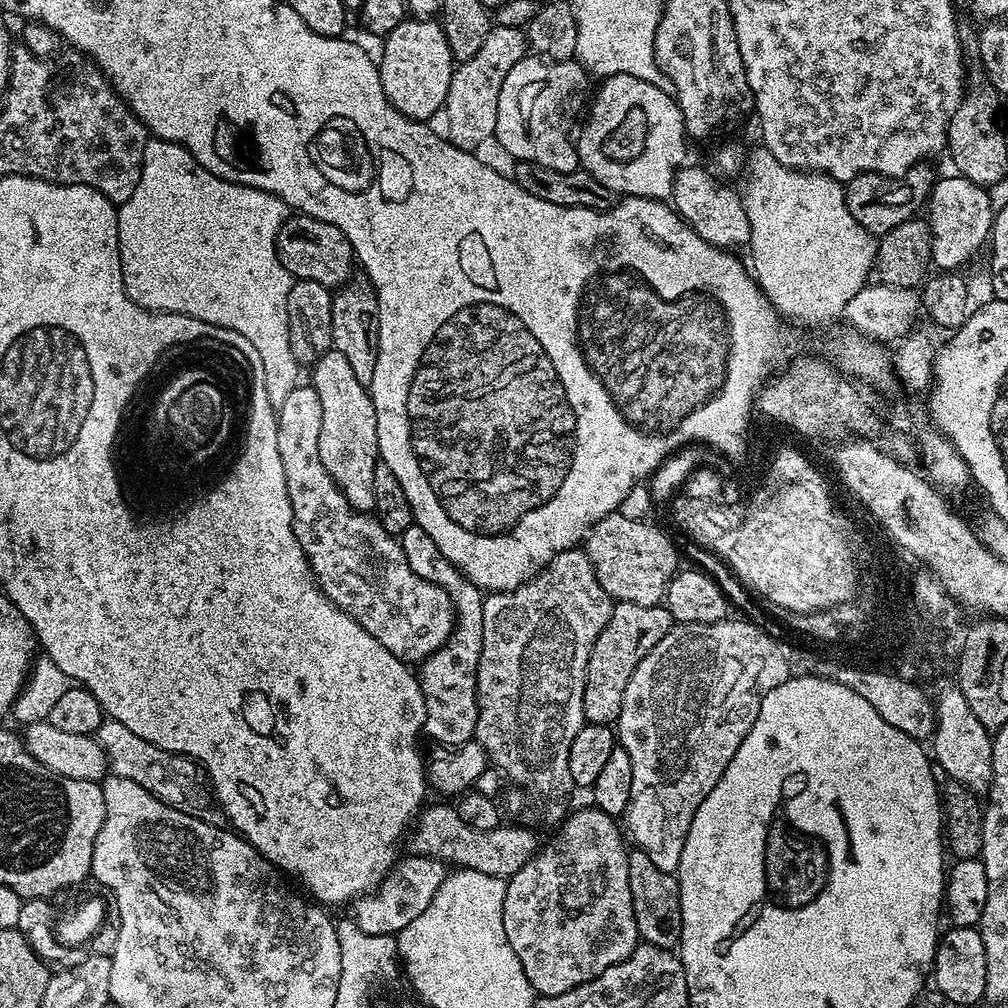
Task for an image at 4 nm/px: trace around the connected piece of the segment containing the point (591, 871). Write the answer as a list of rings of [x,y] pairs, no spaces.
[[[587,807],[570,813],[556,837],[506,881],[502,926],[537,997],[566,994],[566,990],[574,990],[598,978],[602,970],[610,970],[610,966],[618,966],[618,962],[630,958],[636,945],[641,943],[630,898],[629,849],[624,848],[625,833],[617,817],[606,814],[601,808]]]

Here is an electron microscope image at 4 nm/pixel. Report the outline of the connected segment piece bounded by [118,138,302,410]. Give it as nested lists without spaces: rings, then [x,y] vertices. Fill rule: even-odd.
[[[149,139],[144,145],[144,161],[142,162],[142,174],[138,178],[138,186],[134,194],[126,203],[118,208],[118,242],[120,243],[120,265],[122,266],[122,278],[124,289],[128,299],[140,308],[147,308],[149,312],[181,312],[186,314],[190,320],[201,320],[215,324],[219,322],[224,328],[234,330],[234,334],[242,334],[254,345],[254,350],[262,357],[262,370],[266,378],[266,398],[270,398],[270,406],[279,410],[282,402],[301,383],[299,372],[301,365],[296,363],[294,350],[290,350],[290,326],[286,314],[286,298],[290,298],[290,290],[294,283],[294,277],[276,253],[276,239],[284,221],[288,219],[290,209],[282,198],[270,194],[266,190],[258,190],[250,186],[235,184],[229,180],[218,178],[210,174],[181,144],[175,144],[169,140]]]

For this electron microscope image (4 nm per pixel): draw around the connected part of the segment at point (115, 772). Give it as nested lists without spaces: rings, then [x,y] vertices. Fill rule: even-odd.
[[[105,718],[94,735],[106,754],[111,775],[138,782],[142,790],[154,794],[154,798],[162,802],[187,805],[187,800],[196,792],[196,783],[202,780],[201,769],[195,760],[182,756],[179,752],[162,750],[162,746],[146,742],[146,738],[138,738],[138,734],[133,734],[129,728],[122,726],[122,722]]]

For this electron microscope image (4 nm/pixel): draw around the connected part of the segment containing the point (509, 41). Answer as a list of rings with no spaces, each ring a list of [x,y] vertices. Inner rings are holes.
[[[493,26],[486,34],[486,42],[474,54],[474,58],[459,61],[450,78],[450,90],[444,99],[442,116],[448,119],[447,140],[455,148],[467,152],[479,149],[479,144],[491,141],[496,134],[498,122],[498,94],[506,74],[510,74],[518,61],[526,55],[526,36],[521,29],[510,26]]]

